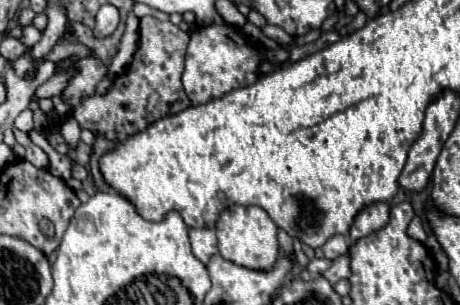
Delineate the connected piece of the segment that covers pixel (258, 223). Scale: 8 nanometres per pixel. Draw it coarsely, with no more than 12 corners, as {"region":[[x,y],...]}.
{"region":[[257,205],[223,209],[219,253],[267,271],[279,255],[277,225]]}

